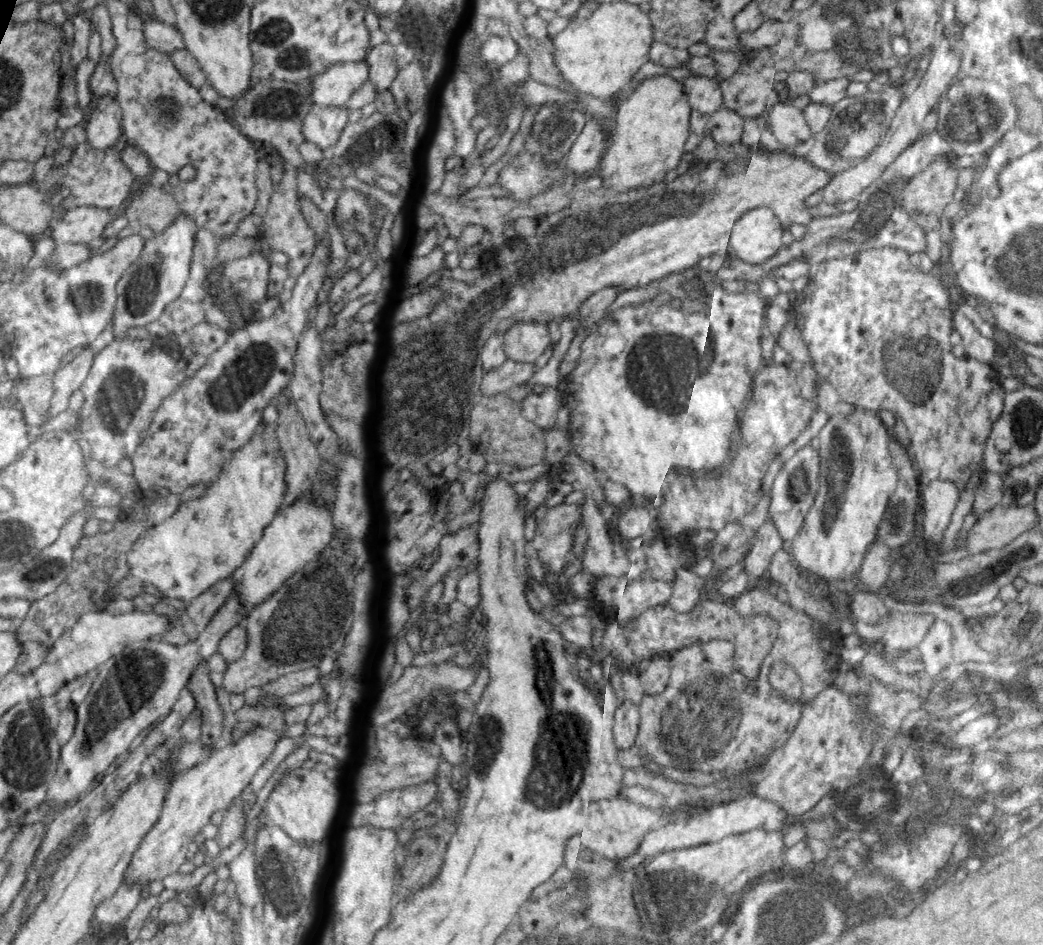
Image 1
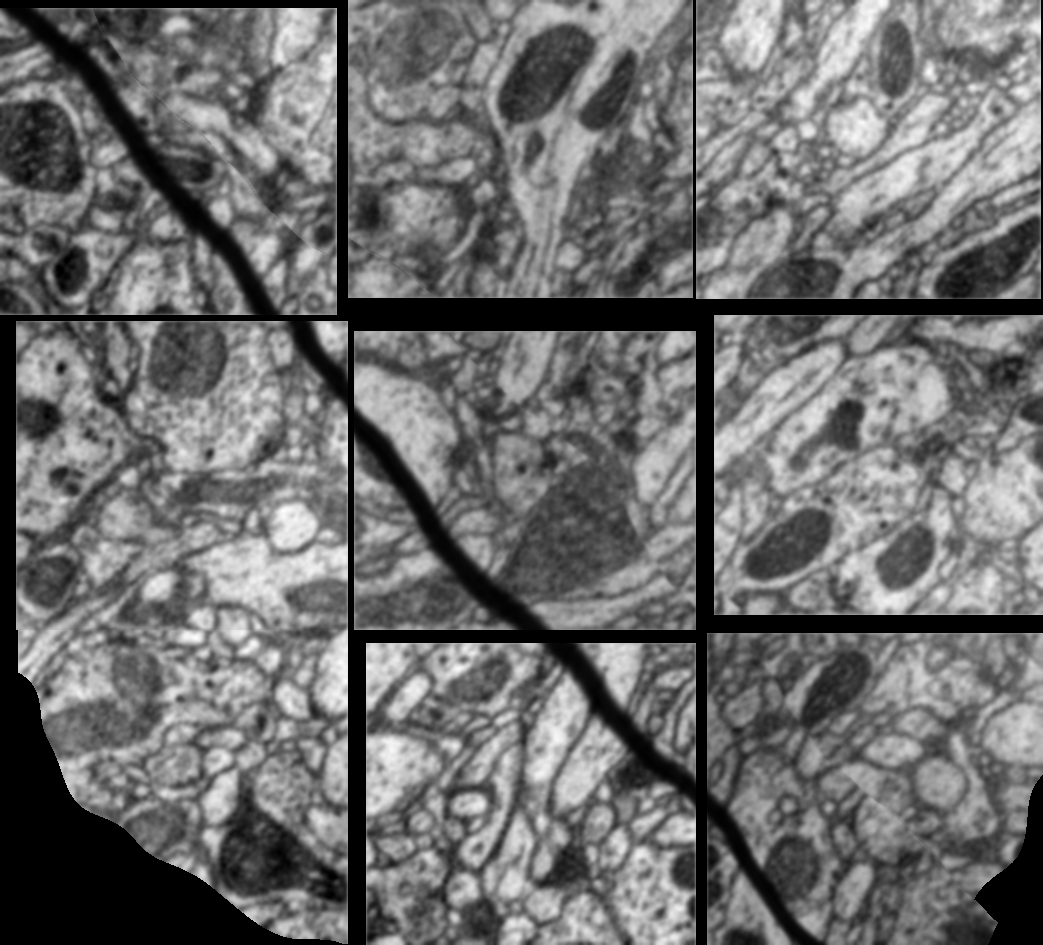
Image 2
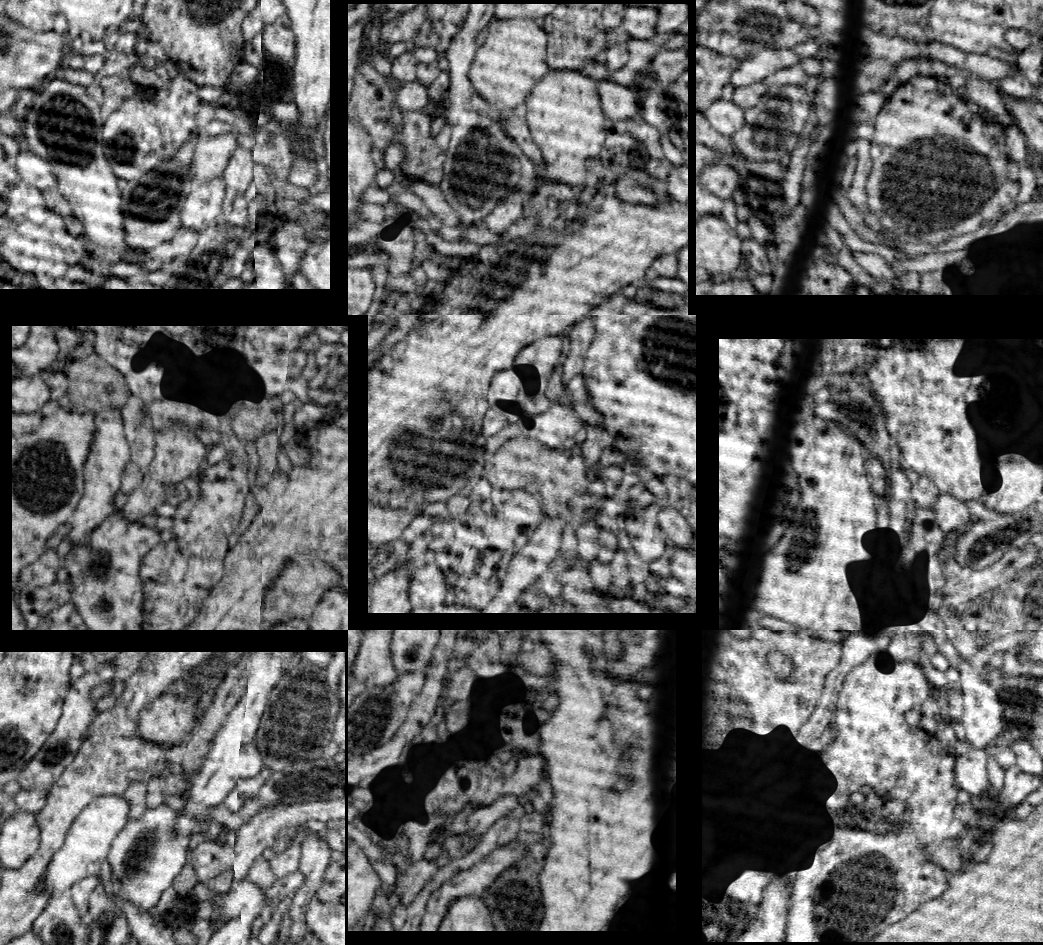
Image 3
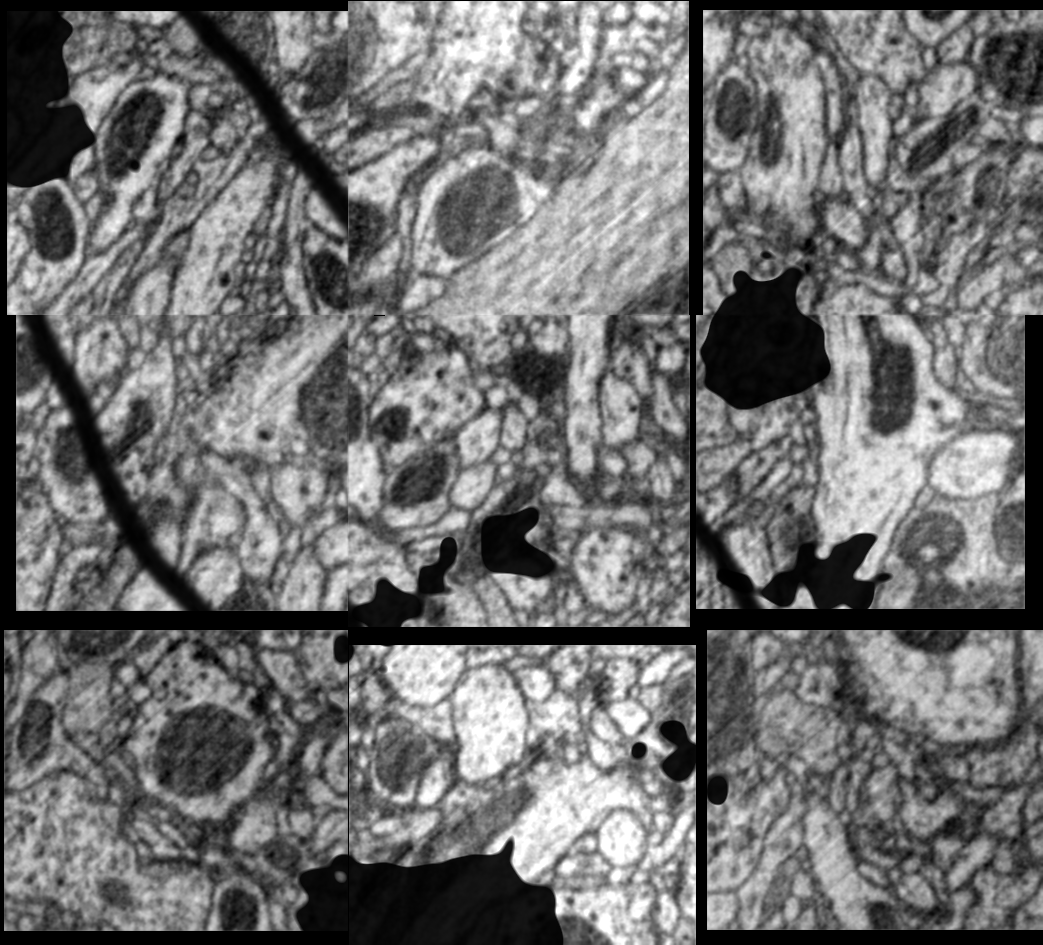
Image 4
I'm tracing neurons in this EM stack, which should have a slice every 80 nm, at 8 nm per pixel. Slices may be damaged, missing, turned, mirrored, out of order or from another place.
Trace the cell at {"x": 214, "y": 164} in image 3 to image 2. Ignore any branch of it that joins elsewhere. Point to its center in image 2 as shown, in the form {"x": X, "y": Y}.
{"x": 682, "y": 828}

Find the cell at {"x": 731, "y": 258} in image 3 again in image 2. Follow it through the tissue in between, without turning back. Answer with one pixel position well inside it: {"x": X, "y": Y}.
{"x": 291, "y": 524}

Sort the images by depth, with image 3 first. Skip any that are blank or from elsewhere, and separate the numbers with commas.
3, 4, 1, 2

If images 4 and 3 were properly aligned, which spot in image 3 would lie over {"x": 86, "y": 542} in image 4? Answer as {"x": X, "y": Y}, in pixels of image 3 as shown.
{"x": 92, "y": 668}

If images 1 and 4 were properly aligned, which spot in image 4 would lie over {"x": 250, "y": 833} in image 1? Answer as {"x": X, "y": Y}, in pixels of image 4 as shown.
{"x": 290, "y": 237}

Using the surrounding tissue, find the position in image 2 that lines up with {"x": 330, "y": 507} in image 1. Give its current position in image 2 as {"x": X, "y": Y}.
{"x": 753, "y": 400}

